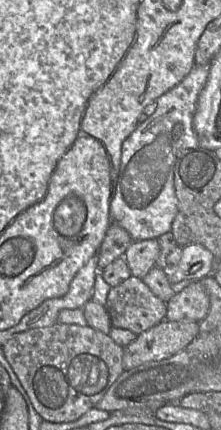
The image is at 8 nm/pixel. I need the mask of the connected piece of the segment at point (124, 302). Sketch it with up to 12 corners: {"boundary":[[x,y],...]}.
{"boundary":[[131,275],[111,287],[112,327],[139,335],[166,319],[167,303]]}

